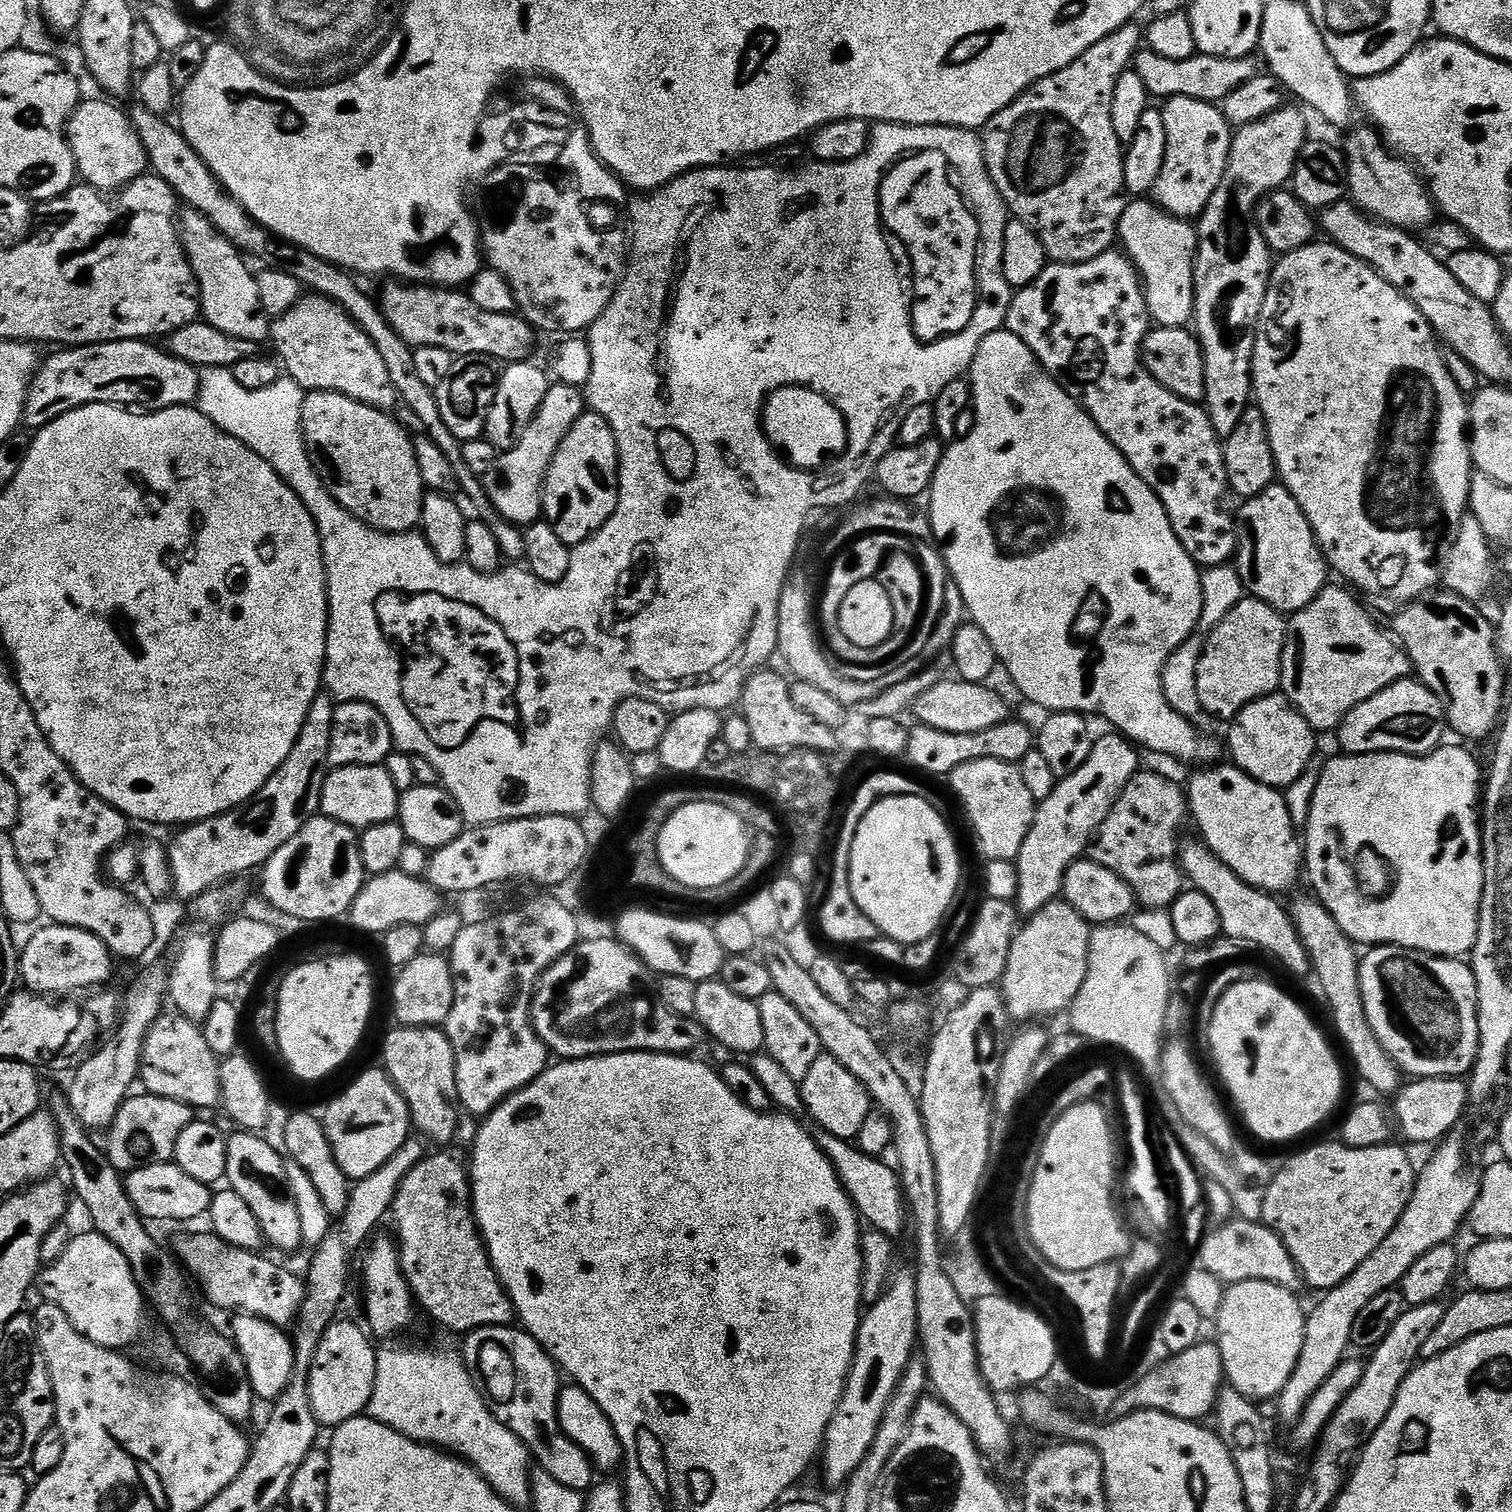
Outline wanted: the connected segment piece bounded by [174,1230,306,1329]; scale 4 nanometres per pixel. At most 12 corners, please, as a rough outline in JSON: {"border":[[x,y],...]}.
{"border":[[208,1230],[174,1252],[228,1314],[295,1325],[306,1284]]}

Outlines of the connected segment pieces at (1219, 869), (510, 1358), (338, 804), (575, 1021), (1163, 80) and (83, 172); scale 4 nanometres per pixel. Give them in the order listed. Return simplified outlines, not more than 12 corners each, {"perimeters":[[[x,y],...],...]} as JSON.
{"perimeters":[[[1185,843],[1180,869],[1218,909],[1220,931],[1265,948],[1296,976],[1308,952],[1292,913]],[[520,1326],[479,1328],[464,1364],[494,1418],[569,1490],[598,1469],[558,1418],[562,1372]],[[387,767],[329,771],[319,811],[363,830],[396,820]],[[616,938],[544,971],[532,1025],[561,1061],[692,1054],[697,1019],[662,1003]],[[1136,54],[1149,97],[1223,102],[1257,76],[1255,55]],[[81,102],[66,135],[79,179],[112,194],[149,162],[129,113]]]}

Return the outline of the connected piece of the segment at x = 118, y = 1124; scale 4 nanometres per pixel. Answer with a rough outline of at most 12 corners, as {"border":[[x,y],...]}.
{"border":[[129,1095],[106,1155],[127,1174],[170,1164],[194,1119],[186,1102]]}

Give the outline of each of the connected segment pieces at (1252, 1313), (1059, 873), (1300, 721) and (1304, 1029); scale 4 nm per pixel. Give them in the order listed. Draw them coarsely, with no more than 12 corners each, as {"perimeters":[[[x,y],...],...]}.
{"perimeters":[[[1231,1285],[1214,1321],[1229,1385],[1279,1396],[1306,1312],[1287,1288]],[[1125,737],[1039,801],[1014,861],[1021,913],[1061,895],[1114,802],[1141,771]],[[1283,694],[1250,702],[1227,728],[1231,763],[1287,790],[1317,733]],[[1222,994],[1208,1044],[1258,1139],[1335,1110],[1340,1064],[1294,997]]]}

